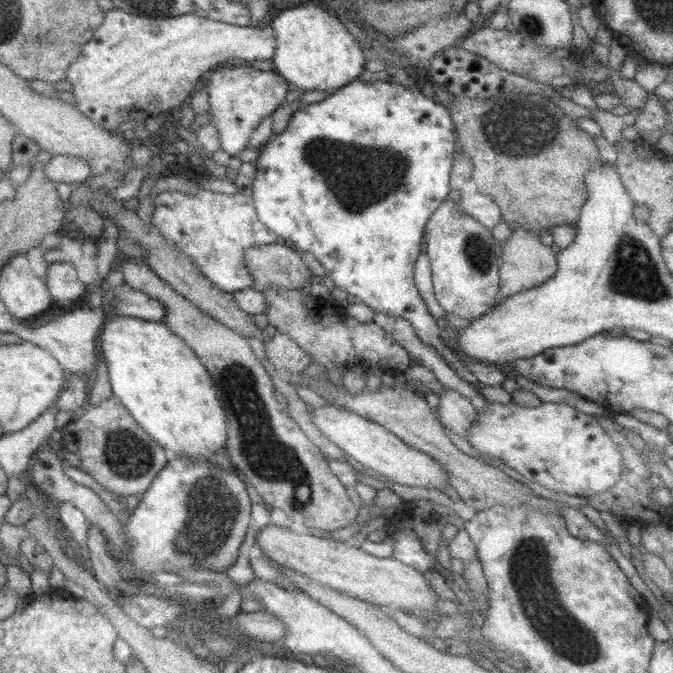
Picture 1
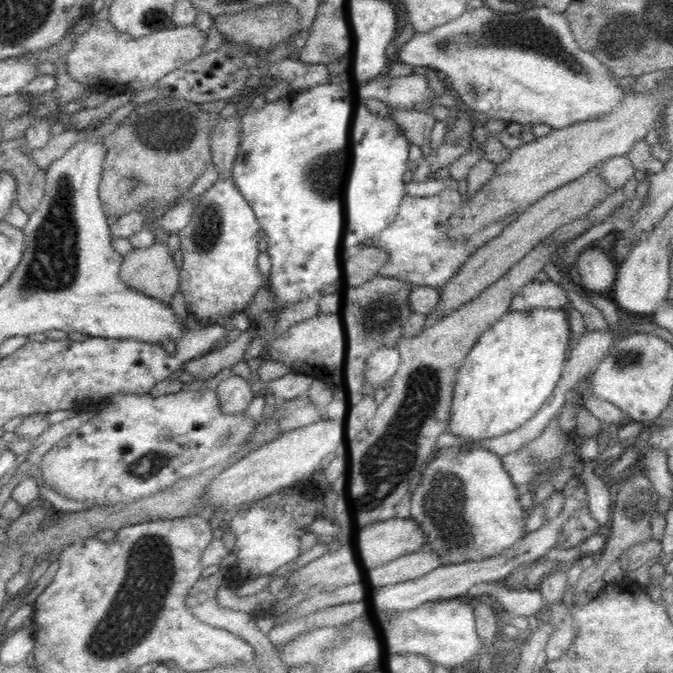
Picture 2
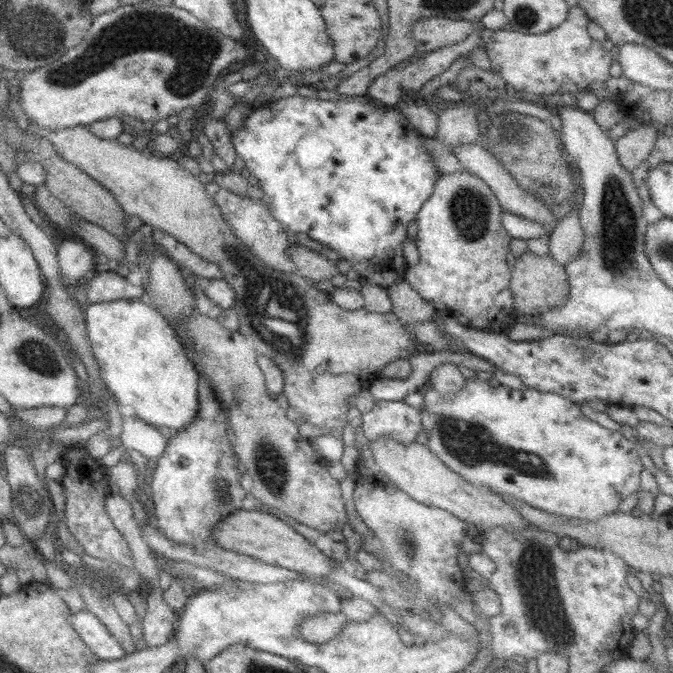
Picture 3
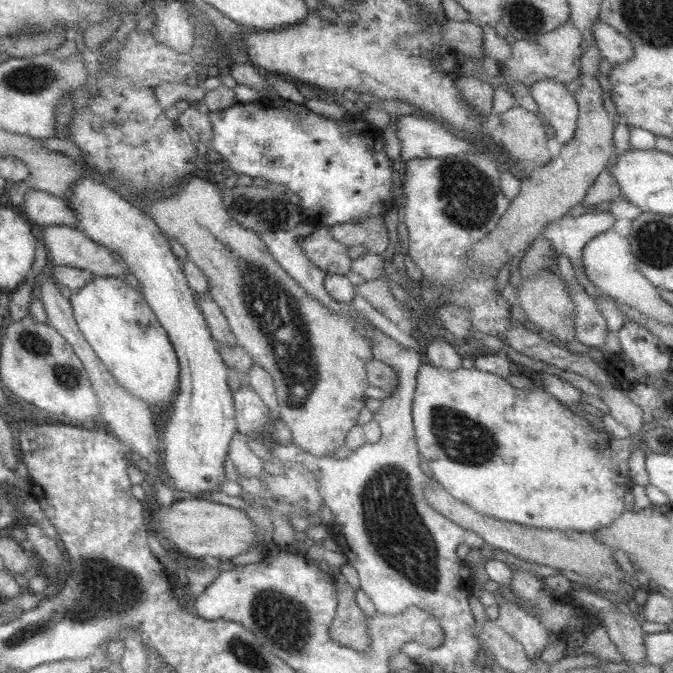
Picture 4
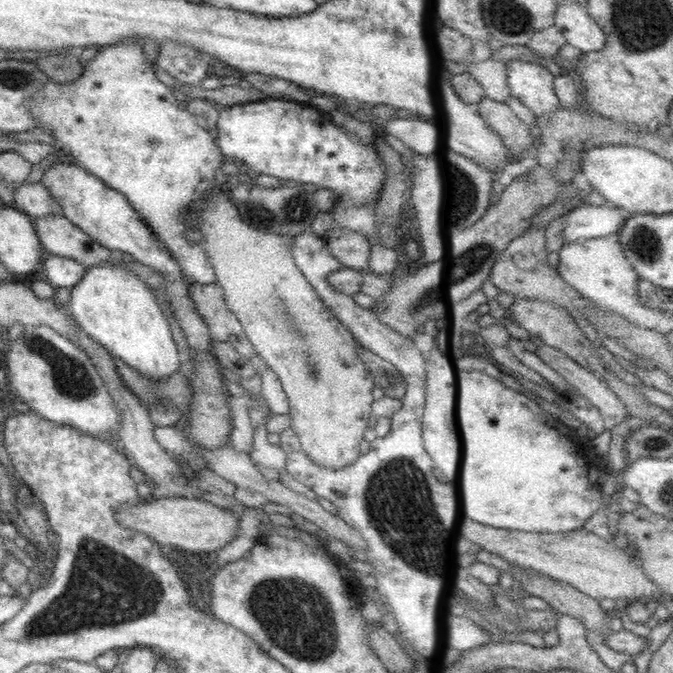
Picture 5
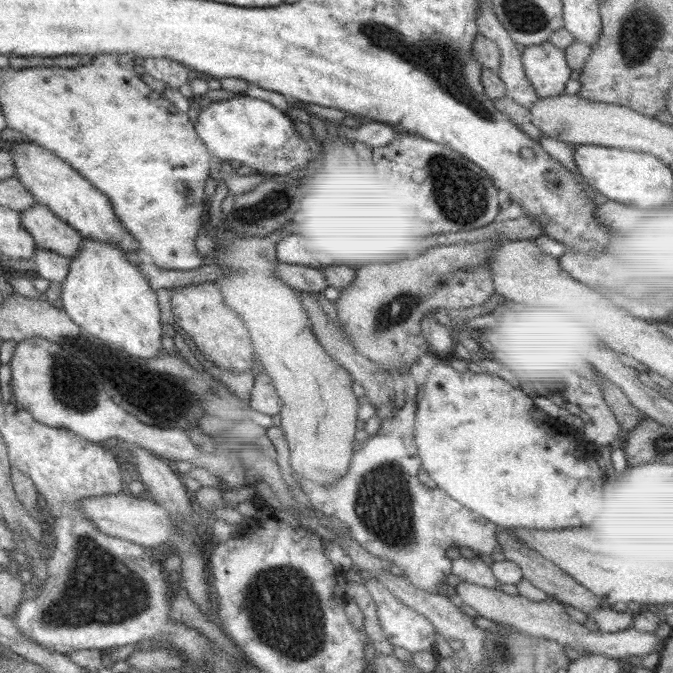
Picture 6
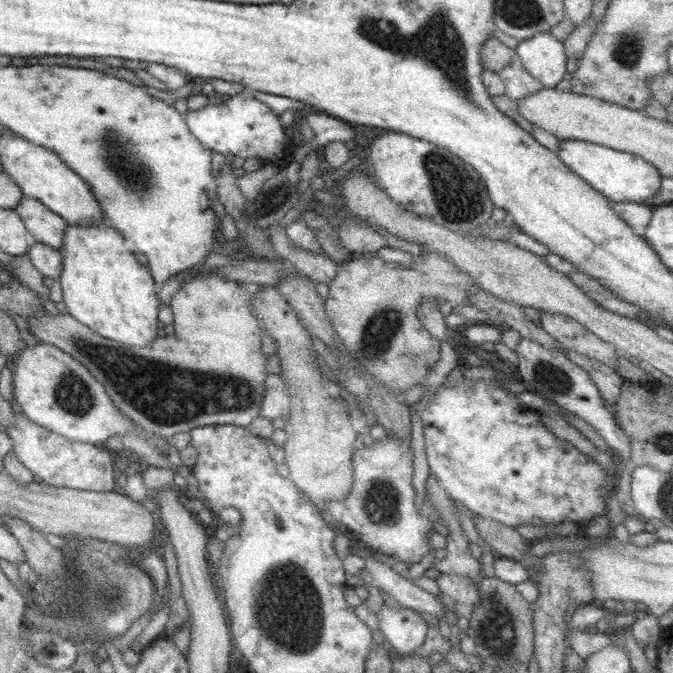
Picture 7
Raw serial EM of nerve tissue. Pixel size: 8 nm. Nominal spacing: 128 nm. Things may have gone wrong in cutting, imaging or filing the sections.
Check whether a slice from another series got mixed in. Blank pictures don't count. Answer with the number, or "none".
none

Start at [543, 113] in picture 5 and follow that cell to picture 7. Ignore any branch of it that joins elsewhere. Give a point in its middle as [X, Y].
[543, 55]

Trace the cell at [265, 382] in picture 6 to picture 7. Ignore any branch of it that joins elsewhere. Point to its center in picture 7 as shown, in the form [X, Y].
[276, 402]

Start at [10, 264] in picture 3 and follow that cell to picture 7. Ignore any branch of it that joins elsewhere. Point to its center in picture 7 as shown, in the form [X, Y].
[3, 228]

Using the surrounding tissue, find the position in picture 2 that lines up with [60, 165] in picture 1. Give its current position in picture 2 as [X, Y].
[602, 166]

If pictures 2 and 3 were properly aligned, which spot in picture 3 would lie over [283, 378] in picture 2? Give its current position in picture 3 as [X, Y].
[401, 379]

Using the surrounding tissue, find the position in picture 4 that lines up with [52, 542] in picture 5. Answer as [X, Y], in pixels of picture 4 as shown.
[47, 542]

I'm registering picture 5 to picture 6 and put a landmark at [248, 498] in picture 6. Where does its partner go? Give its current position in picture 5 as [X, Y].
[256, 498]

